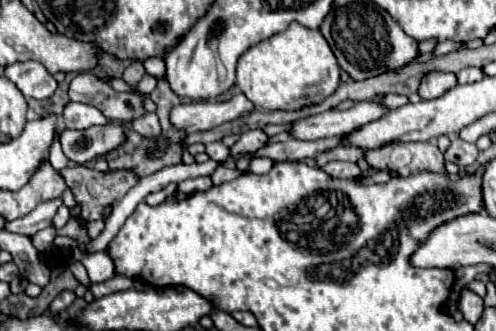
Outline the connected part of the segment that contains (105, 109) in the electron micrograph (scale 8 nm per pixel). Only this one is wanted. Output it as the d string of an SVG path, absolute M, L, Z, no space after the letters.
M77 74L73 78L73 88L69 88L69 98L73 102L83 102L99 108L109 120L123 122L141 116L143 98L135 92L115 92L107 82L95 74Z

